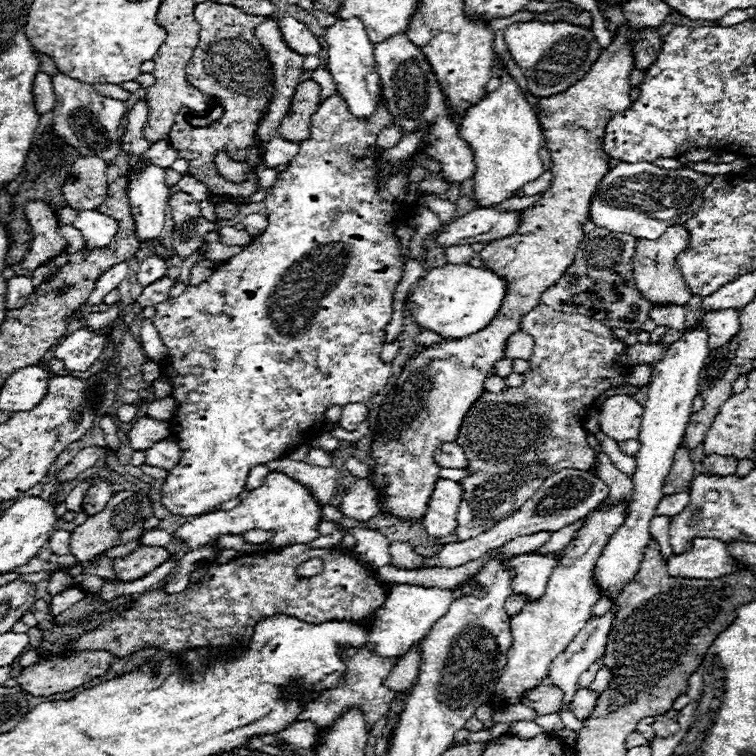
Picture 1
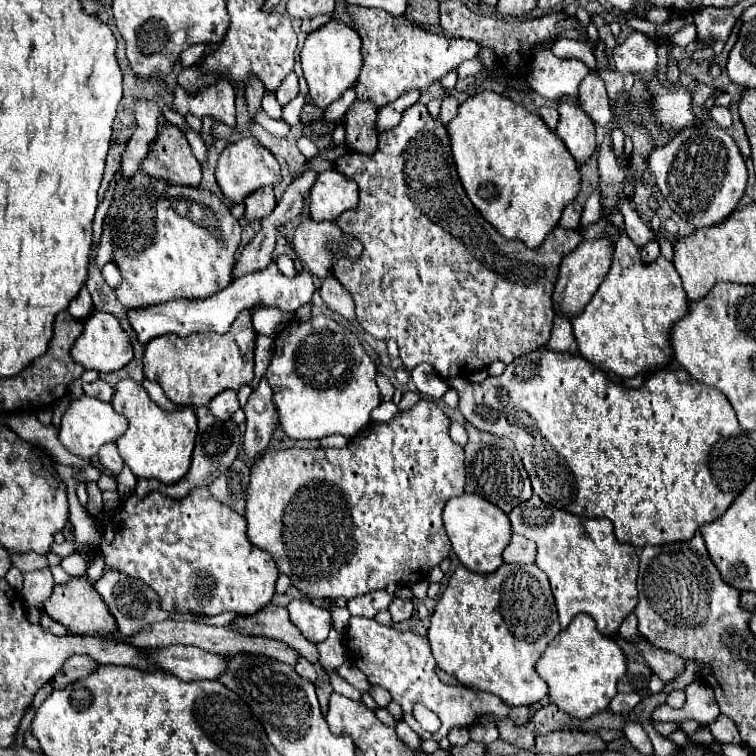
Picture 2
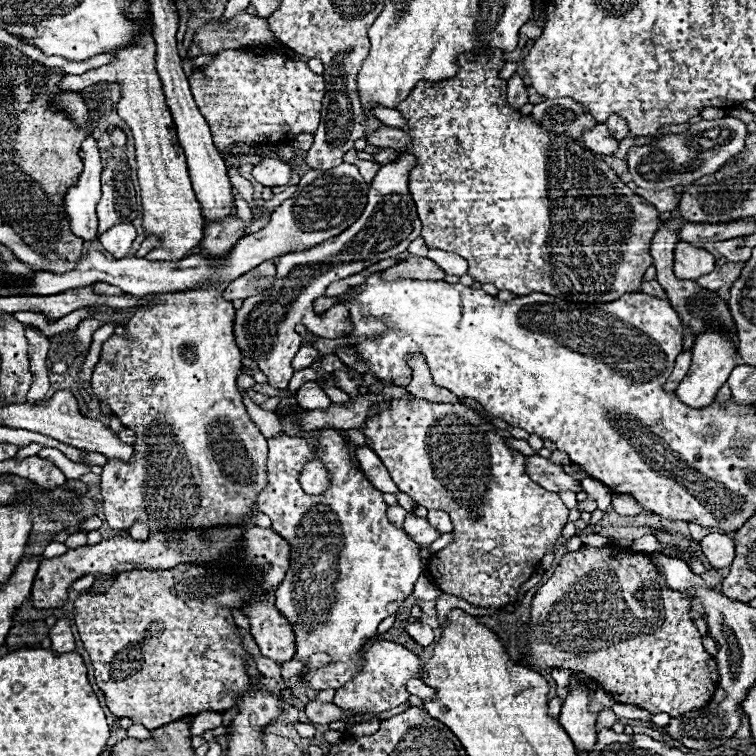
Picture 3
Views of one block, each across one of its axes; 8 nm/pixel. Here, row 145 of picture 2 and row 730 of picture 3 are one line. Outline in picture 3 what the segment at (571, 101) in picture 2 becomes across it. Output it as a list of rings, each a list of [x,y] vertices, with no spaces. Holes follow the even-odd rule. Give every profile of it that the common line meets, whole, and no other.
[[[578,686],[568,692],[568,698],[562,706],[558,722],[572,738],[576,750],[580,752],[594,750],[596,734],[598,734],[594,728],[596,716],[600,710],[606,710],[612,706],[614,706],[612,696],[602,688]]]

